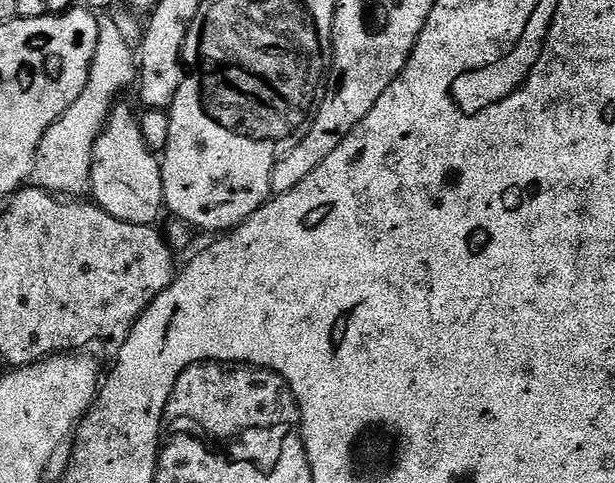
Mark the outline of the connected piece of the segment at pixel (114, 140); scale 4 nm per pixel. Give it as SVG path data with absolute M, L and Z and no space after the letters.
M117 103L109 112L104 131L96 139L90 196L96 207L122 222L155 225L160 211L163 213L166 208L160 160L146 146L146 138L142 138L139 115L124 103Z

